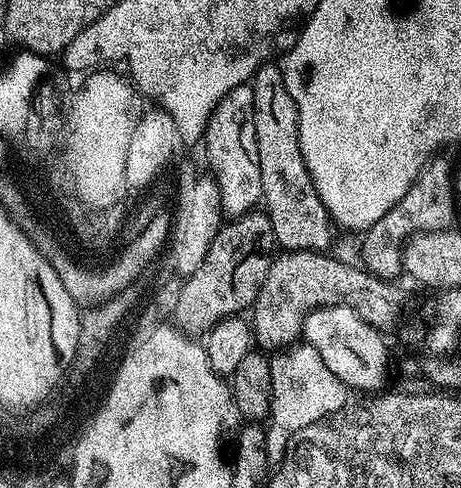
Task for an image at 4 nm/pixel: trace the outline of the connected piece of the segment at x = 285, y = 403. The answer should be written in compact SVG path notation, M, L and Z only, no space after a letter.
M303 342L273 351L269 364L272 403L266 419L264 445L269 465L276 466L283 460L290 438L298 434L298 430L325 420L348 407L350 389L338 378L334 378L330 370L326 370L326 362L322 362L318 350Z

